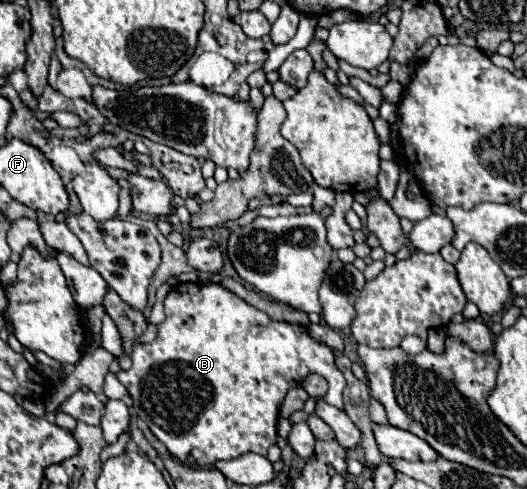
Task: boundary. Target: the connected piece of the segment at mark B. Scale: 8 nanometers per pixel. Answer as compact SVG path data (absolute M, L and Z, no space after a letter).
M176 284L170 294L164 300L164 312L166 318L164 322L158 326L158 336L148 342L148 344L138 344L134 346L130 358L132 358L132 368L130 370L120 370L116 374L116 378L128 388L132 400L134 400L134 410L138 414L138 418L142 418L148 428L154 432L154 436L168 448L168 452L172 456L176 456L182 464L188 466L212 466L216 460L234 460L246 452L256 452L260 456L266 456L268 448L272 444L276 444L276 424L278 424L278 414L280 414L280 404L286 396L286 392L294 386L298 386L310 372L316 372L320 376L324 376L328 380L328 394L326 394L325 401L340 410L344 410L344 402L342 402L342 390L346 386L346 380L342 376L342 372L336 368L334 364L334 354L326 344L316 342L308 330L304 326L298 324L288 324L288 322L274 322L270 320L264 312L260 312L258 308L246 304L244 300L236 298L232 292L228 292L224 286L220 284Z

